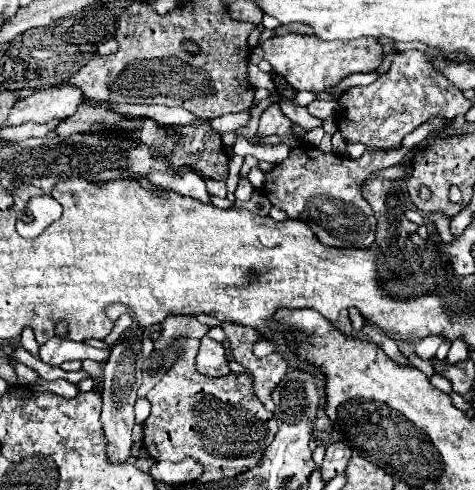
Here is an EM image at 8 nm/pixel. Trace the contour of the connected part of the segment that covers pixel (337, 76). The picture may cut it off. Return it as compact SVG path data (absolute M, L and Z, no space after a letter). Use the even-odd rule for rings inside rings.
M282 34L273 36L263 42L261 48L264 59L272 64L272 70L280 74L294 90L312 90L322 92L328 86L336 86L342 78L354 72L376 72L382 64L382 44L376 38L358 38L352 42L324 42L316 36L304 34ZM290 44L290 52L288 52Z

